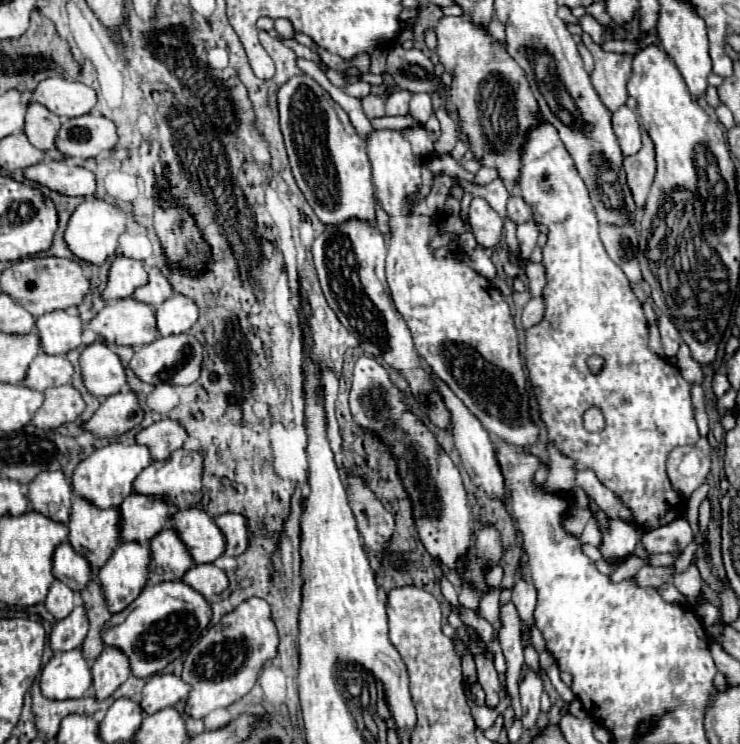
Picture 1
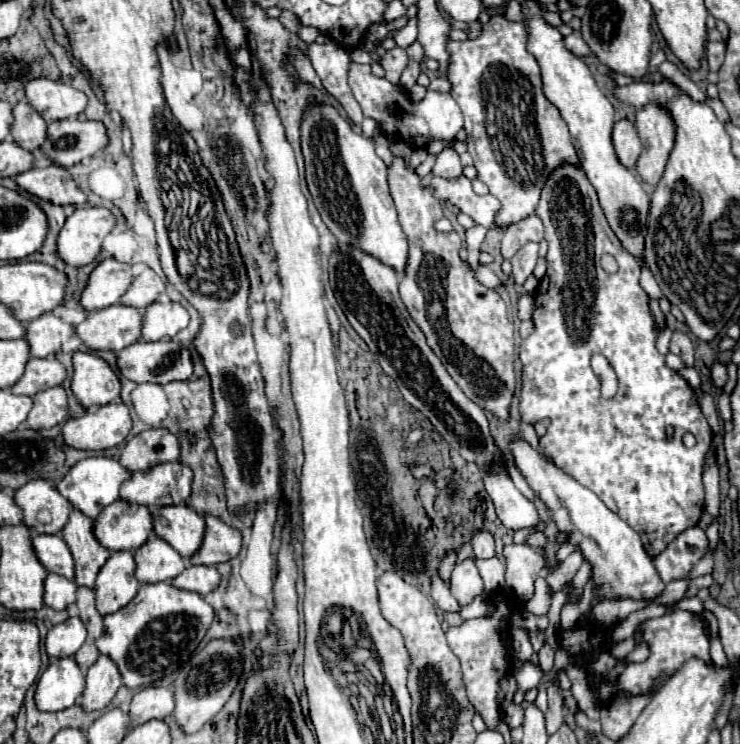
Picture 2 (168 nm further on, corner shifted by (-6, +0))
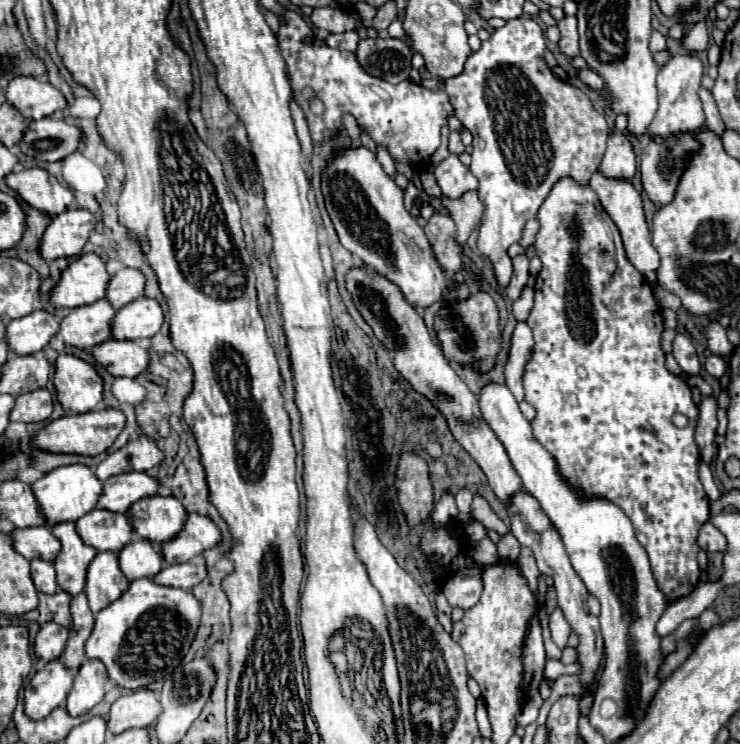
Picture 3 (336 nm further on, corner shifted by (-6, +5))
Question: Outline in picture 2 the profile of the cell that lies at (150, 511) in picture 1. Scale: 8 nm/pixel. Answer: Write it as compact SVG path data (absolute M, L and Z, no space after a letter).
M116 500L96 518L96 534L108 550L138 550L154 534L154 516L148 506Z

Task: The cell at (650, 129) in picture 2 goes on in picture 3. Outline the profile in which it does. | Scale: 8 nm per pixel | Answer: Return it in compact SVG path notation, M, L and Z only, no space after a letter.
M686 53L686 55L674 55L658 73L658 101L660 107L654 115L654 121L650 125L648 135L656 137L670 137L672 133L684 133L684 131L696 131L706 125L706 117L702 111L702 103L698 99L698 89L702 81L704 65L698 59L696 53Z

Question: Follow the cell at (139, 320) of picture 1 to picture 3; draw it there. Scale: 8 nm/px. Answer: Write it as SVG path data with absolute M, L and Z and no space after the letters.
M108 299L76 307L62 319L56 337L78 349L92 349L110 339L110 323L114 313L116 309L108 303Z

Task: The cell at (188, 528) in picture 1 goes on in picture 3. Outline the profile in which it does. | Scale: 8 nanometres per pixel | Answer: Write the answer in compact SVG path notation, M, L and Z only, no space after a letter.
M152 495L132 503L126 511L126 517L138 537L152 543L166 543L184 527L186 509L172 495Z

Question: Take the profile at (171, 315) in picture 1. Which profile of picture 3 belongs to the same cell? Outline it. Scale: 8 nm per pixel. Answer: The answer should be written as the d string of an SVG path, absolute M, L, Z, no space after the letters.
M136 299L116 311L112 319L112 337L114 339L150 339L154 337L164 323L164 313L158 301L154 299Z

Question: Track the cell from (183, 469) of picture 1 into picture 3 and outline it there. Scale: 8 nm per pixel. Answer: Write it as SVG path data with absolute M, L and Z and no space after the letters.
M120 473L104 481L96 509L124 513L132 503L158 491L158 481L148 473Z

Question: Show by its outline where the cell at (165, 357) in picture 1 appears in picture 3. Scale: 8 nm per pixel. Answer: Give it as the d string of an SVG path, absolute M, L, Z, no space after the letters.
M108 339L92 349L92 357L114 377L138 377L148 367L150 353L136 341Z

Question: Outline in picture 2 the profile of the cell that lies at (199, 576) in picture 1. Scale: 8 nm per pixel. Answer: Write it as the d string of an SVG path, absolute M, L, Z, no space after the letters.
M190 566L180 574L180 578L174 578L174 586L180 586L182 590L198 592L202 596L214 592L220 586L220 572L214 566Z

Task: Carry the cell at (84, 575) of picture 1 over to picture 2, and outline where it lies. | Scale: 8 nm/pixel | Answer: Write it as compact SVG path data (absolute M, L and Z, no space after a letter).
M36 534L36 556L48 566L48 572L74 580L72 552L60 534Z

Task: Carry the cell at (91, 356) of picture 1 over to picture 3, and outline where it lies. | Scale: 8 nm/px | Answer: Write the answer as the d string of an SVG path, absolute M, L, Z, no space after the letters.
M74 355L56 359L54 387L66 413L88 413L102 401L102 377L92 365Z

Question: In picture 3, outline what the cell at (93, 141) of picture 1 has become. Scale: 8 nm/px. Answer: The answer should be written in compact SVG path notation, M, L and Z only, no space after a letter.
M44 117L28 123L18 147L24 155L38 161L60 161L78 149L80 139L82 135L76 125Z

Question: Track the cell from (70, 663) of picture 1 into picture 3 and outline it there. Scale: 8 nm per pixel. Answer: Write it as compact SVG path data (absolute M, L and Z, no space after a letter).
M62 661L46 663L24 689L24 713L32 719L44 719L52 709L64 705L72 689L72 673Z

